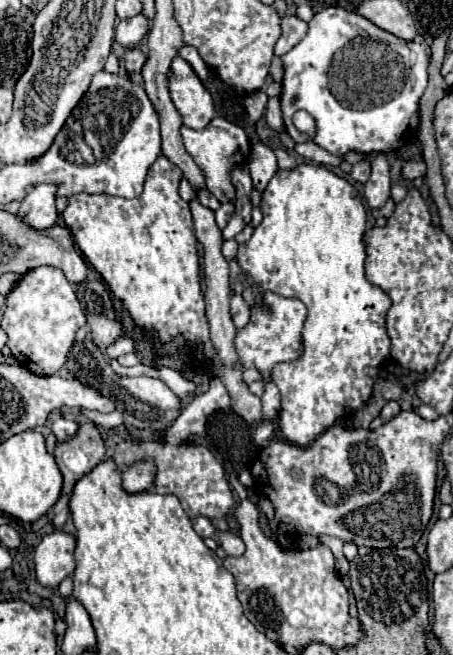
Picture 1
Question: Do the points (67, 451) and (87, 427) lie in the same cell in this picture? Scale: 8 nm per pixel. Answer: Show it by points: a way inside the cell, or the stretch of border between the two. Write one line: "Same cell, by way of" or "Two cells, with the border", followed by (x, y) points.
Same cell, by way of (80, 441)

